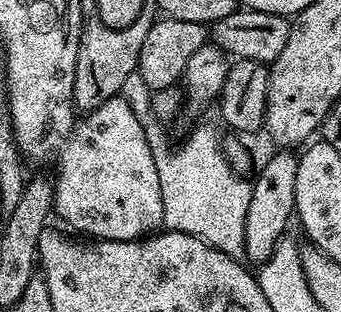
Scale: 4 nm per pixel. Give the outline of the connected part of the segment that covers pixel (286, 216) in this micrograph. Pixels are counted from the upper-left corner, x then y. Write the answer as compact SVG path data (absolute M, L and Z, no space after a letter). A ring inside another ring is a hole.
M290 149L275 150L275 155L262 167L258 180L253 180L250 188L248 217L244 221L244 252L245 258L250 258L254 265L269 261L276 249L279 239L283 238L290 219L295 218L294 202L296 201L296 169L298 155Z

